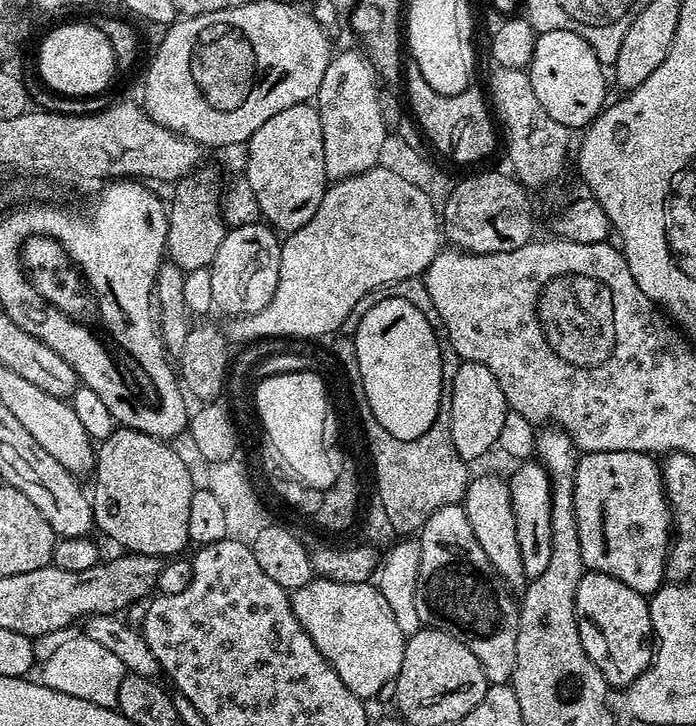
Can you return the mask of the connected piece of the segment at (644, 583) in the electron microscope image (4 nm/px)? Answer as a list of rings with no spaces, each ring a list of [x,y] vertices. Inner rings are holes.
[[[586,452],[577,459],[576,477],[574,478],[574,514],[578,518],[578,542],[582,542],[582,562],[589,572],[610,574],[610,578],[618,578],[618,582],[626,582],[630,590],[638,590],[638,594],[651,598],[660,585],[665,583],[664,563],[670,547],[670,533],[673,531],[672,509],[668,507],[668,499],[664,496],[664,477],[661,465],[655,455],[647,452]]]

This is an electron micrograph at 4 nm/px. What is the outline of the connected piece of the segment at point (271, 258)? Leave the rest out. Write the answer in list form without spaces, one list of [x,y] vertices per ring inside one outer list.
[[[264,222],[229,227],[210,265],[215,307],[221,308],[228,318],[249,316],[262,310],[274,298],[278,286],[281,243],[281,237]]]

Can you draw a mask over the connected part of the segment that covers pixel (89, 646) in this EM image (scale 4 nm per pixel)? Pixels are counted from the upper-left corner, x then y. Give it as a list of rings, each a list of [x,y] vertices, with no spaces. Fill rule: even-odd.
[[[81,634],[78,638],[63,643],[48,660],[41,663],[42,676],[40,682],[58,693],[78,698],[83,704],[115,708],[118,700],[118,691],[128,671],[123,662],[106,646],[89,636]]]

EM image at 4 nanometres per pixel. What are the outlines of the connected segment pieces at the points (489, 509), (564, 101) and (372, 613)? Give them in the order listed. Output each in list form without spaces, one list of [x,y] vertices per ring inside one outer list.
[[[480,474],[468,485],[468,493],[462,501],[470,530],[478,538],[478,548],[482,556],[489,559],[490,566],[499,574],[509,589],[525,587],[526,577],[522,570],[522,550],[518,550],[518,530],[514,510],[510,502],[507,479],[496,474]]]
[[[549,28],[541,31],[537,35],[532,61],[526,71],[530,86],[534,86],[534,94],[538,102],[542,102],[546,114],[570,130],[580,130],[591,124],[605,107],[605,65],[598,62],[592,47],[570,30]]]
[[[313,578],[306,582],[306,586],[291,589],[292,609],[306,634],[318,646],[322,658],[330,662],[330,666],[350,686],[350,694],[365,702],[371,701],[371,696],[376,696],[384,687],[391,685],[396,679],[398,670],[402,670],[402,654],[406,636],[398,628],[394,620],[394,613],[390,605],[383,598],[375,583],[347,584],[334,582],[323,578]]]

